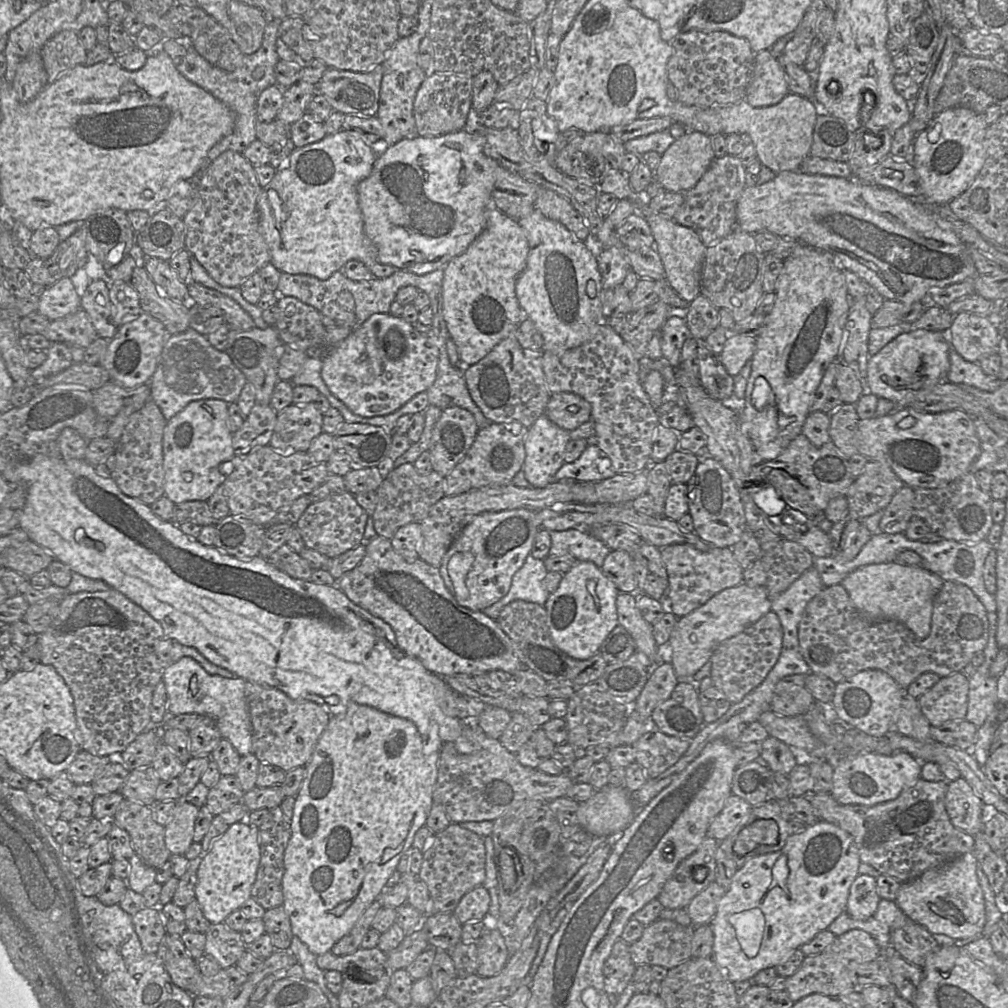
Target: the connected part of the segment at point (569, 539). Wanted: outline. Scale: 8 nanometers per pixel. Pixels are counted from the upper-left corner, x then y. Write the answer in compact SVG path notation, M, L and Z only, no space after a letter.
M584 529L550 531L551 547L548 556L573 555L578 561L590 561L601 567L611 552L602 541Z

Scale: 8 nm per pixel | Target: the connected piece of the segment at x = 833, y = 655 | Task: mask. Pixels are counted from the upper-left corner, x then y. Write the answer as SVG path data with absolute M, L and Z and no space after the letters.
M944 581L934 598L930 634L925 639L920 639L901 622L865 618L840 583L825 587L807 604L798 626L798 639L802 656L811 673L827 677L837 684L863 670L881 670L905 690L926 672L933 672L942 678L960 672L971 663L975 654L983 651L988 642L987 613L985 606L968 586L955 581Z

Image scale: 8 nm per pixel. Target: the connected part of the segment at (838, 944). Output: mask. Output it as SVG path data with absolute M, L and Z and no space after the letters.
M852 929L836 936L835 940L823 952L805 956L799 969L786 978L786 992L795 1003L811 994L822 994L832 998L853 991L861 991L856 978L858 966L876 960L883 953L875 939L861 929Z

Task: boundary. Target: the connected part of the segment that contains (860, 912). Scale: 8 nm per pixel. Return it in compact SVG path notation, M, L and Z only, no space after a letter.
M859 874L850 886L846 912L854 919L866 920L876 912L880 899L876 878Z

